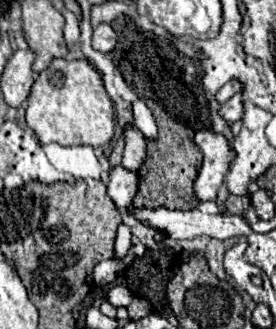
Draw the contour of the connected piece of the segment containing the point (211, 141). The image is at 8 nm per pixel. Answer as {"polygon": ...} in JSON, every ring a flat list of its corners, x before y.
{"polygon":[[198,131,194,135,194,143,204,153,202,169,194,181,194,197,198,203,214,201,220,185,224,183,224,177,230,171,234,153,224,135,218,135,214,131]]}

